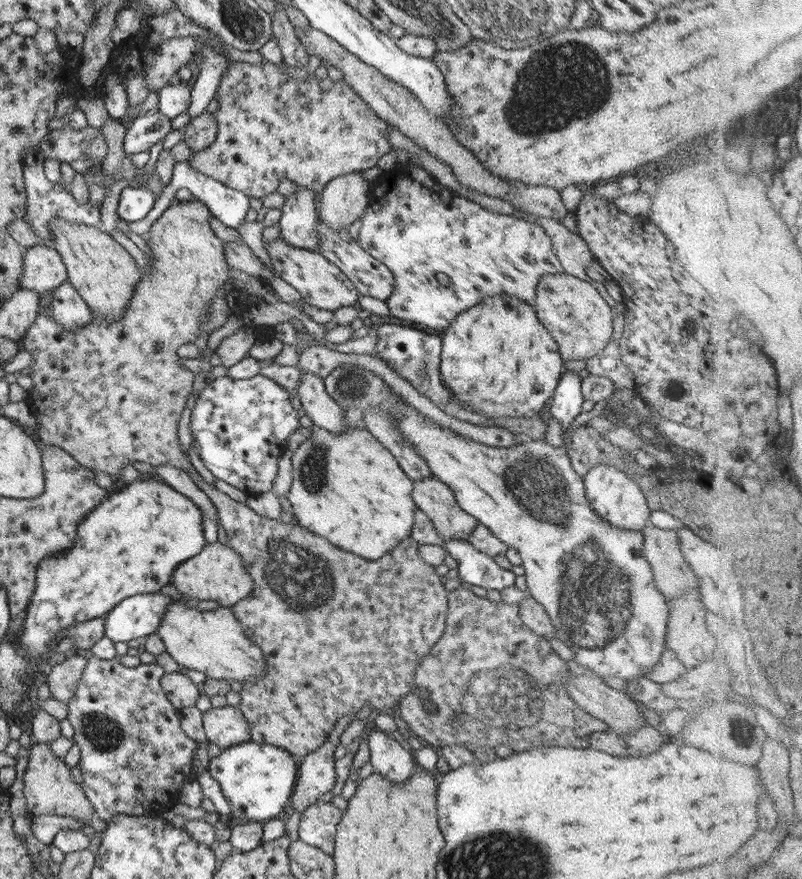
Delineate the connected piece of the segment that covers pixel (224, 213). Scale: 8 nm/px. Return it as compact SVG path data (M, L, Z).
M183 160L172 164L172 176L169 179L169 182L164 188L162 188L161 194L155 199L153 202L153 208L147 212L145 218L136 222L126 222L133 233L139 236L145 234L146 230L150 227L150 224L161 215L161 212L169 207L176 191L179 190L187 190L191 192L193 197L196 197L200 202L206 205L210 214L217 218L219 222L234 229L244 222L243 218L245 218L245 214L247 214L247 210L250 208L249 197L246 194L229 188L200 172L194 171L188 162Z

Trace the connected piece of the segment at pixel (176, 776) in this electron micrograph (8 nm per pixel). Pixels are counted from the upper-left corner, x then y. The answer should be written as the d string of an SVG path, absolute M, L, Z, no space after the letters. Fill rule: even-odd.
M89 654L75 694L66 703L65 720L73 727L72 740L80 750L77 768L82 774L82 781L79 785L101 820L109 821L116 814L145 815L151 810L163 808L173 796L177 796L177 790L191 774L195 740L185 736L180 727L178 709L165 698L160 687L163 673L156 663L140 662L129 668L115 658L101 660Z

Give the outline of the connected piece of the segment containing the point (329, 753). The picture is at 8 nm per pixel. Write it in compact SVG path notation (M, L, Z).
M336 727L315 750L296 758L296 777L286 807L288 813L302 813L322 794L329 791L335 782L333 771L334 748L338 745L341 727Z

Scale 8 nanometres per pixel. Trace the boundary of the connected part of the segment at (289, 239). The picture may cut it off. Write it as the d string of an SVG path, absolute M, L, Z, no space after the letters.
M294 184L296 192L285 197L278 220L279 237L289 246L317 252L318 238L314 229L317 195L314 190Z

